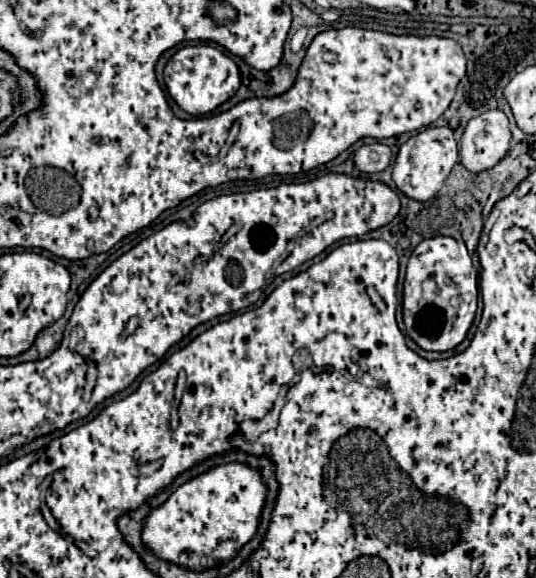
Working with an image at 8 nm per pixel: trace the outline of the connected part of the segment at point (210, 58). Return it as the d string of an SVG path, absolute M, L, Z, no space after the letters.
M207 44L185 46L185 48L177 50L171 56L171 60L167 62L163 78L165 78L165 86L169 90L169 96L177 102L177 106L181 110L185 110L193 116L201 116L201 114L215 110L219 104L229 100L241 86L239 68L235 66L235 62L219 48L207 46Z

